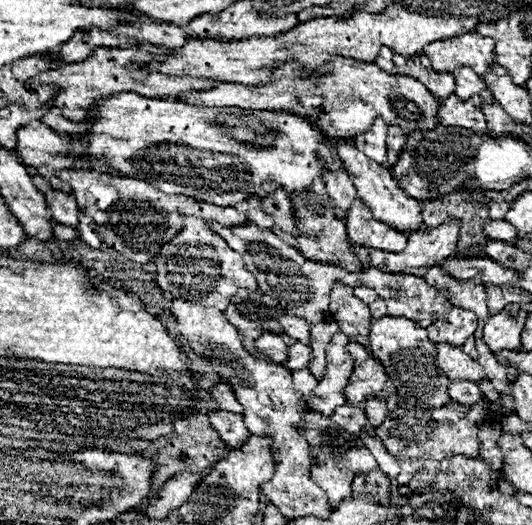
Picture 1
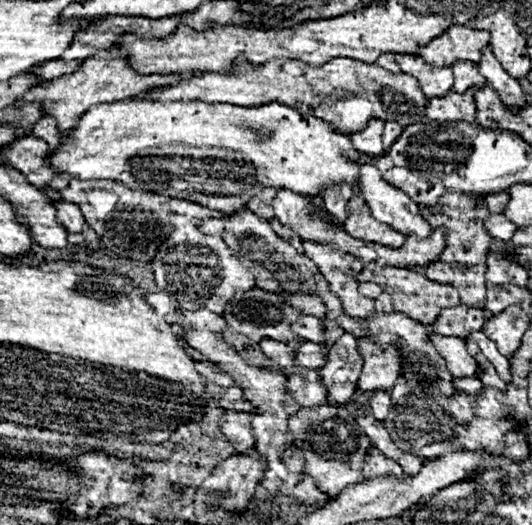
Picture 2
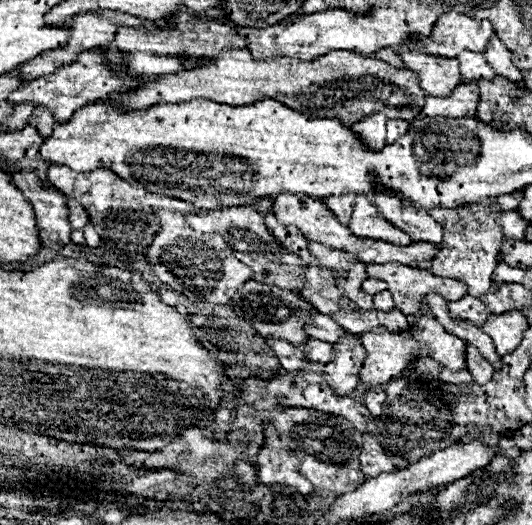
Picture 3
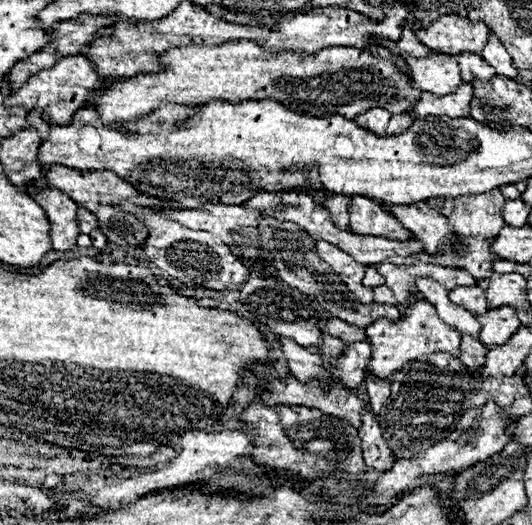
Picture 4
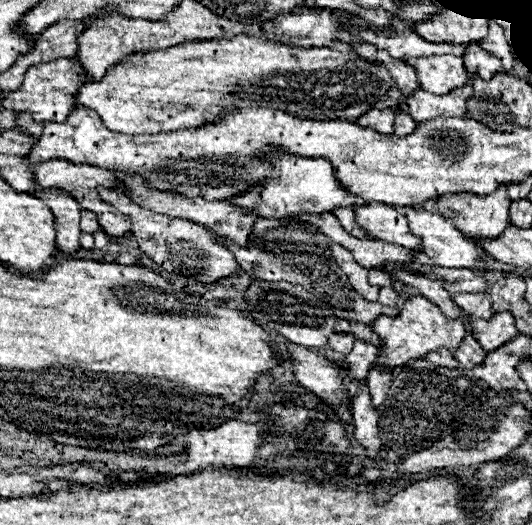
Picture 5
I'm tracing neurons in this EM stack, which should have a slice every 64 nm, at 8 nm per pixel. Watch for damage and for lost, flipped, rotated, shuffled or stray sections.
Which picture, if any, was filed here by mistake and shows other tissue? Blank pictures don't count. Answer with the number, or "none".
none

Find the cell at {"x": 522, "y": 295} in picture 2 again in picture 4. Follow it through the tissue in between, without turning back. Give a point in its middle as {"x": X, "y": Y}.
{"x": 504, "y": 289}

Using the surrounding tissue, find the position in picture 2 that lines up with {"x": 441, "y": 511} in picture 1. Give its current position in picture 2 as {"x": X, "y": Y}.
{"x": 459, "y": 510}

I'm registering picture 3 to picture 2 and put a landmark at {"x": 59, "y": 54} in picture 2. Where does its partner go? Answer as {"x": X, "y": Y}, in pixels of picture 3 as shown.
{"x": 62, "y": 47}

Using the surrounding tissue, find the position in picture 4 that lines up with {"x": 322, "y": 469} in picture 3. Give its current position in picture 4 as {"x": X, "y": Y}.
{"x": 325, "y": 471}

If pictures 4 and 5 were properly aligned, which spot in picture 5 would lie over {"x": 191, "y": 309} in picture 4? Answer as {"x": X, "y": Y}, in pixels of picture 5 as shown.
{"x": 186, "y": 313}

